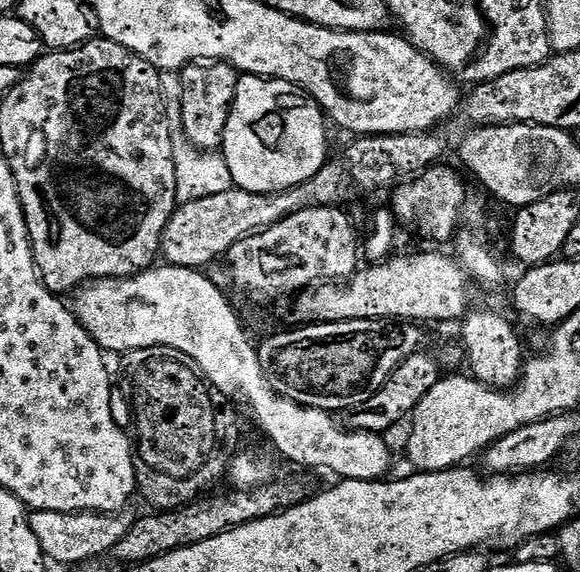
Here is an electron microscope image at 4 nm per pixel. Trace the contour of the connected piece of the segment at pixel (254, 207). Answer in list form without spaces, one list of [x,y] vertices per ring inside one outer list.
[[[328,161],[312,179],[287,191],[274,191],[266,195],[232,189],[176,206],[163,234],[162,258],[173,267],[210,268],[216,261],[222,260],[227,251],[237,245],[237,241],[277,225],[301,209],[336,206],[346,187],[346,169],[338,167],[335,161]]]

